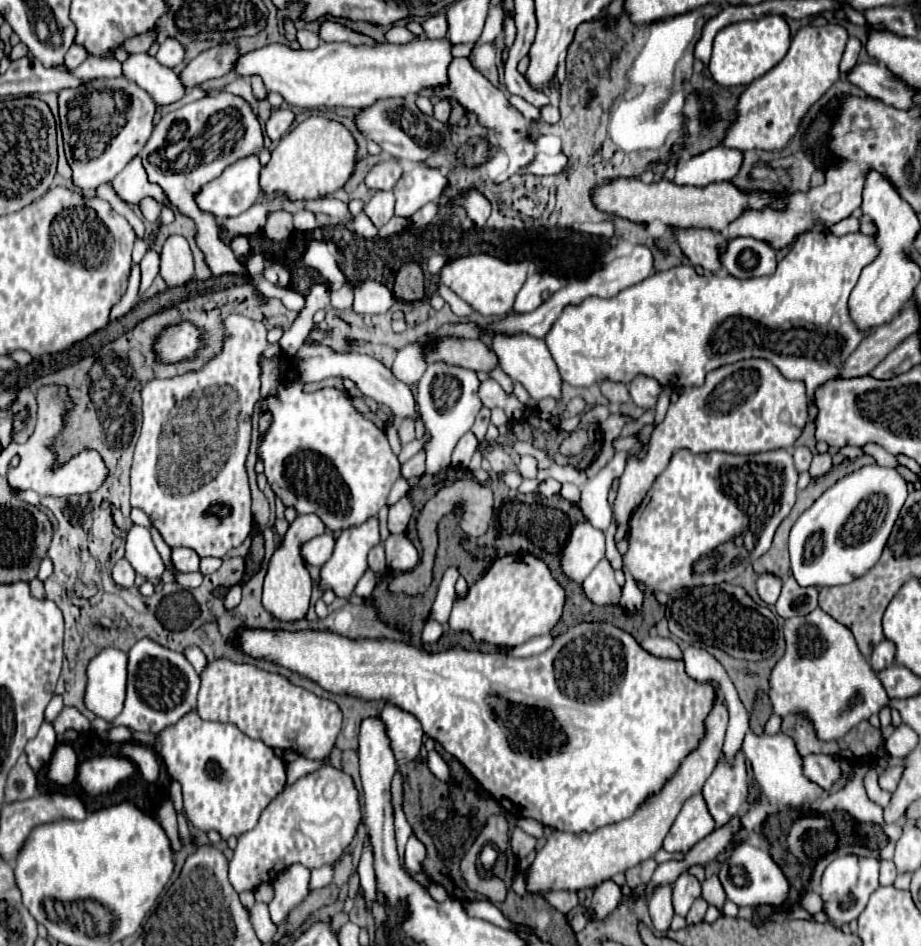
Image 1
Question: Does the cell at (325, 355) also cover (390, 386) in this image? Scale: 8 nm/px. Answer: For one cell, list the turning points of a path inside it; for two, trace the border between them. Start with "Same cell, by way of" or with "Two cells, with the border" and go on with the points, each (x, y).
Same cell, by way of (357, 365)

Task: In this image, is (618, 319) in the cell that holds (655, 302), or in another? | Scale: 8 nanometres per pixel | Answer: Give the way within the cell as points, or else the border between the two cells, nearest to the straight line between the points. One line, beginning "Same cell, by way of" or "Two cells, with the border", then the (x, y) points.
Same cell, by way of (629, 296), (618, 313)

